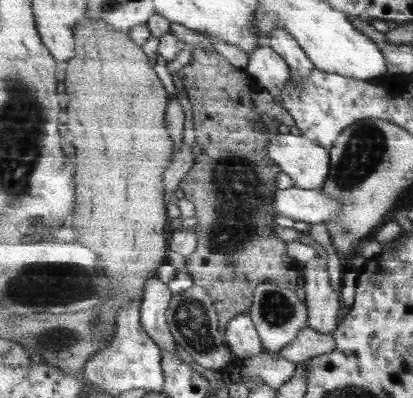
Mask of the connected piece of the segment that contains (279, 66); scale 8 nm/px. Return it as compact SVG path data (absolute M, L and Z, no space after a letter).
M268 45L254 49L249 54L245 71L253 79L254 86L264 90L283 89L291 79L290 67L284 58Z

